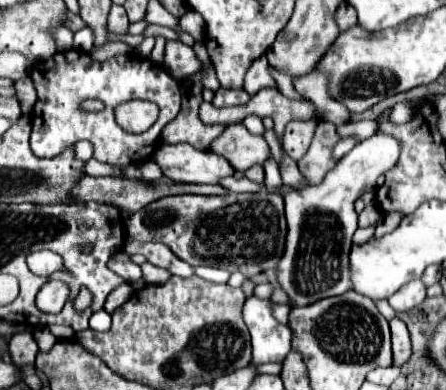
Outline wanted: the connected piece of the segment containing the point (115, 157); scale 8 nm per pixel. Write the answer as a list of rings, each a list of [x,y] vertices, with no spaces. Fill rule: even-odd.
[[[64,51],[56,53],[44,63],[36,63],[30,71],[30,77],[38,91],[38,101],[34,105],[30,123],[32,137],[30,147],[36,157],[54,157],[64,151],[68,145],[88,139],[94,143],[94,159],[110,165],[130,165],[134,157],[150,157],[158,145],[160,131],[170,123],[180,111],[180,85],[176,79],[164,71],[162,65],[144,59],[140,55],[118,55],[108,61],[94,61],[88,53],[82,51]],[[98,99],[104,103],[102,111],[82,109],[82,101]],[[132,99],[146,99],[158,105],[160,113],[156,123],[142,135],[122,131],[114,119],[114,109]]]

